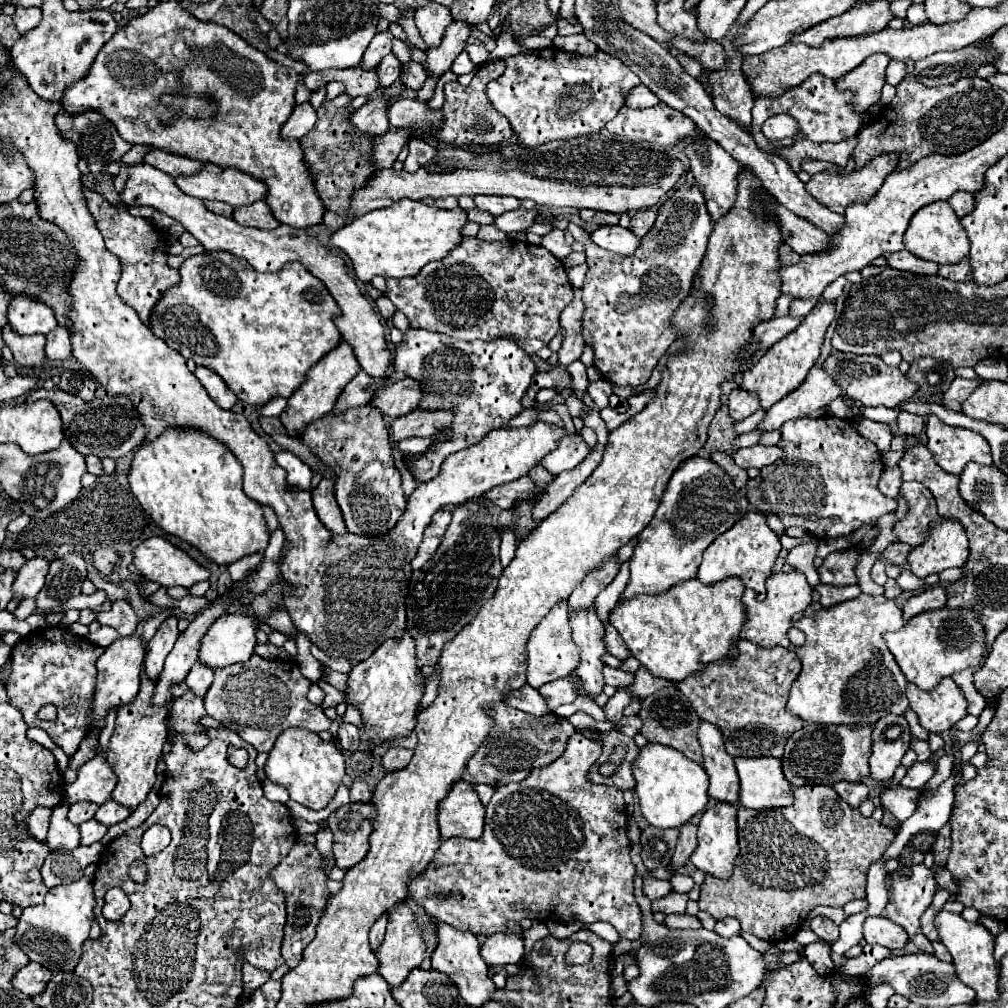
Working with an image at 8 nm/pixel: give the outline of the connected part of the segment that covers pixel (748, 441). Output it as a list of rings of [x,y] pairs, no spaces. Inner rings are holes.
[[[753,430],[749,433],[745,433],[737,437],[735,445],[733,446],[730,454],[733,455],[739,448],[746,448],[758,443],[762,433],[758,430]]]

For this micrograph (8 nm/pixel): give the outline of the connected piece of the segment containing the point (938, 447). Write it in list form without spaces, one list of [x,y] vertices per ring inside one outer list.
[[[937,416],[927,418],[925,426],[927,448],[935,462],[951,474],[961,474],[969,462],[993,464],[991,448],[985,438],[973,430],[961,426],[947,426]]]

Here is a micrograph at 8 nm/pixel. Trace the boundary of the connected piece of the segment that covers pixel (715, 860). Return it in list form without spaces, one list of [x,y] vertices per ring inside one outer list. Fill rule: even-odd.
[[[715,802],[709,806],[699,822],[699,832],[697,832],[697,848],[691,854],[691,862],[705,870],[707,874],[719,876],[719,878],[729,878],[733,870],[733,860],[739,854],[739,844],[737,844],[737,808],[729,802]]]

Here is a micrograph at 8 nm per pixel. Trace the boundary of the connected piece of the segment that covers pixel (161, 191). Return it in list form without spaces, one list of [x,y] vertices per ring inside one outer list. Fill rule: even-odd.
[[[145,162],[129,164],[127,168],[129,168],[127,182],[125,182],[123,192],[119,194],[121,202],[127,206],[153,206],[155,210],[175,218],[199,240],[199,244],[205,246],[205,250],[229,252],[237,258],[247,260],[259,272],[279,272],[289,262],[301,262],[313,276],[317,276],[329,288],[329,292],[337,300],[337,304],[341,308],[341,316],[335,320],[337,328],[339,328],[341,336],[345,338],[345,342],[353,348],[361,368],[373,378],[385,378],[385,372],[387,372],[389,360],[391,360],[391,352],[385,344],[383,324],[381,324],[377,312],[373,310],[371,302],[367,300],[367,296],[361,294],[359,286],[349,276],[341,256],[331,254],[327,250],[327,246],[323,246],[317,238],[307,238],[305,230],[297,230],[287,224],[281,224],[275,230],[259,230],[259,228],[251,228],[251,226],[241,226],[233,218],[213,214],[211,210],[207,210],[203,206],[203,202],[199,198],[191,198],[191,196],[183,194],[175,186],[173,176],[163,174],[161,170],[155,170],[153,166],[145,164]]]

